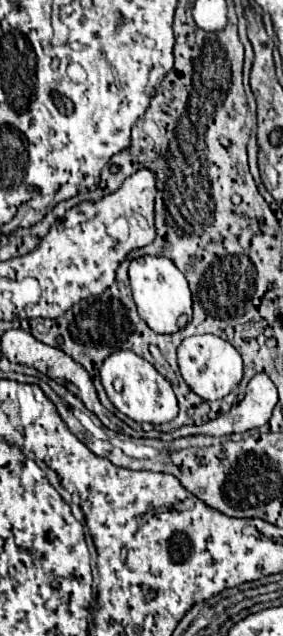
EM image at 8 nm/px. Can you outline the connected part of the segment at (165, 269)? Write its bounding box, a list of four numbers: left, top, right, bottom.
[129,256,191,334]

